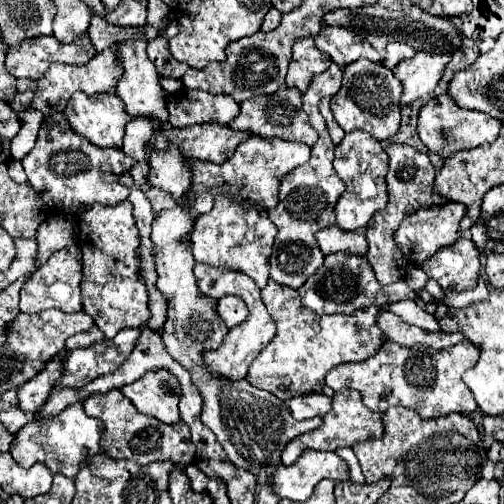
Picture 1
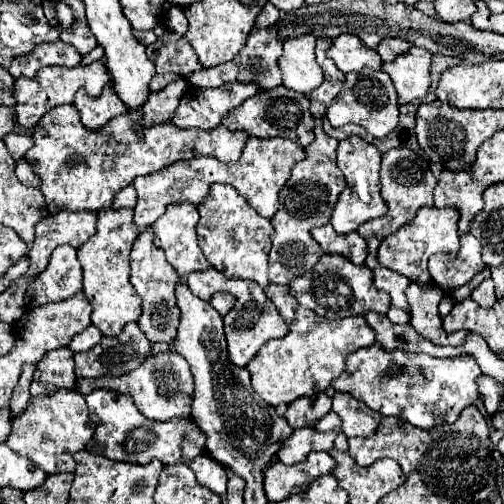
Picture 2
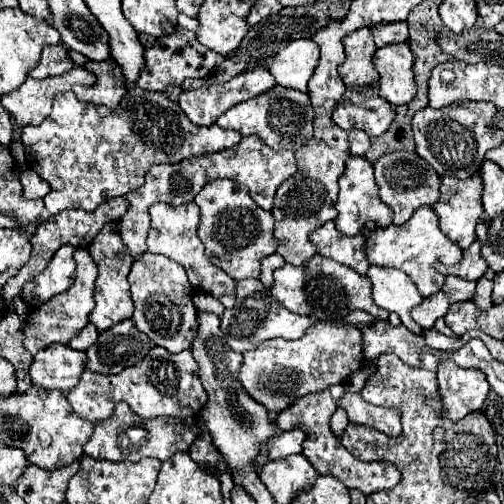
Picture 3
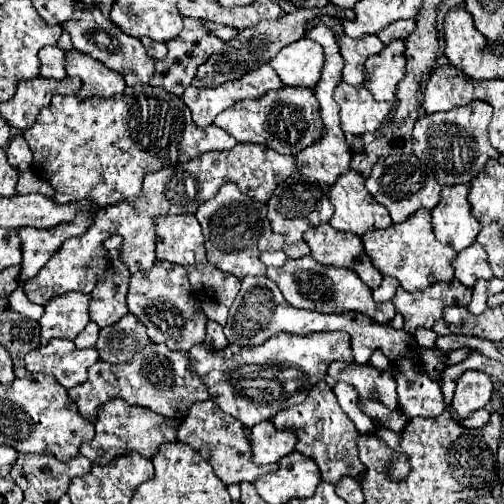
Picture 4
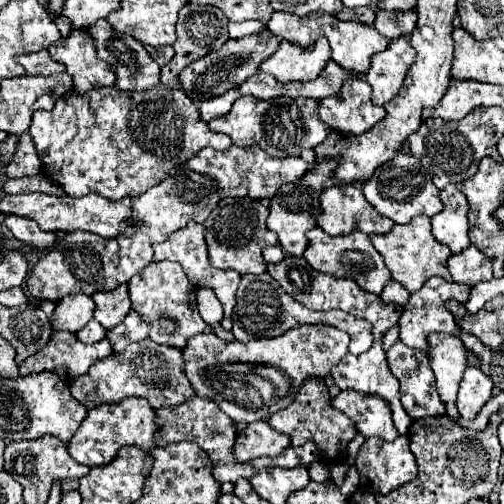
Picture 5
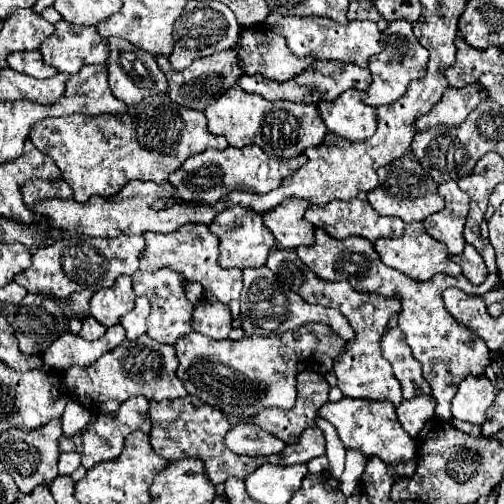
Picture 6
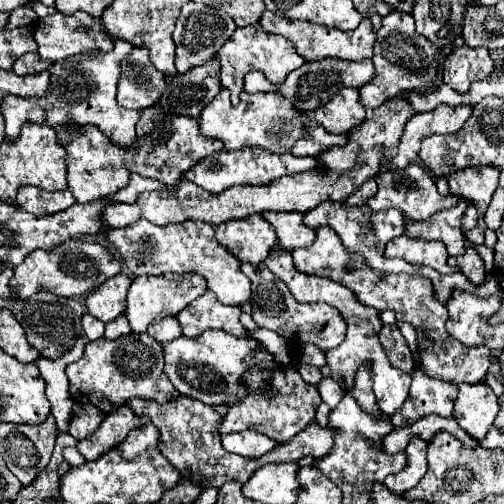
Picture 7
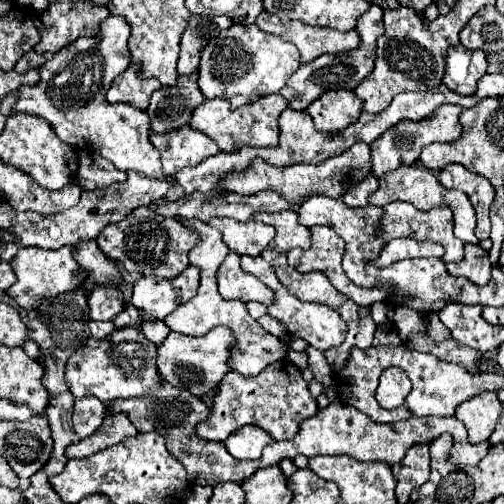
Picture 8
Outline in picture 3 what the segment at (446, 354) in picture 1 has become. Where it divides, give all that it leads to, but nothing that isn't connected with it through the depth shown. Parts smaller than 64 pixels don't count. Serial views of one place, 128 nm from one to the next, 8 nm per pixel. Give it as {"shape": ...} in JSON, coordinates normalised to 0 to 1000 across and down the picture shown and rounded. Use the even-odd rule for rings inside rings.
{"shape":[[[877,714],[865,730],[873,786],[881,794],[881,825],[917,833],[925,821],[956,810],[968,786],[968,754],[952,734],[921,734],[897,714]]]}

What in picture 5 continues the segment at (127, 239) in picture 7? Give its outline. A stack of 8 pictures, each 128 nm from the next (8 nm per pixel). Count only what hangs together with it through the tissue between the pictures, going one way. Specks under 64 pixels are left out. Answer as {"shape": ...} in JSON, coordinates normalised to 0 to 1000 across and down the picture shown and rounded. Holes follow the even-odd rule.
{"shape":[[[381,440],[381,444],[369,444],[365,452],[349,456],[329,480],[321,484],[306,484],[306,516],[317,520],[317,516],[341,516],[341,520],[353,520],[373,556],[389,567],[389,571],[417,571],[425,575],[425,583],[433,587],[433,595],[440,599],[444,607],[444,627],[456,627],[460,623],[460,611],[468,603],[464,595],[464,579],[472,571],[472,560],[476,560],[476,544],[468,536],[437,536],[437,532],[425,532],[413,516],[413,492],[409,492],[409,476],[405,476],[405,448],[393,444],[393,440]]]}

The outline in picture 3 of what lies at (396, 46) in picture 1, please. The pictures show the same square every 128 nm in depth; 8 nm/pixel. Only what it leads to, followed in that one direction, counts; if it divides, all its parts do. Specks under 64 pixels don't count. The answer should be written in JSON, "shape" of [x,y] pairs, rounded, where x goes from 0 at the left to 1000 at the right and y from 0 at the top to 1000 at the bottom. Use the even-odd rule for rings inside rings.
{"shape":[[[782,44],[782,48],[762,48],[762,52],[746,52],[738,60],[742,67],[742,83],[750,95],[770,91],[770,87],[790,87],[790,83],[806,83],[810,79],[810,52],[806,44]]]}

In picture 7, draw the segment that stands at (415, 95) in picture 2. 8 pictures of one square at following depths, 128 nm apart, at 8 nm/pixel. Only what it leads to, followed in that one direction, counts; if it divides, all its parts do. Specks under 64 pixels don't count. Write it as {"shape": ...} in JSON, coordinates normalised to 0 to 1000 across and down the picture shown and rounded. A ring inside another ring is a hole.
{"shape":[[[774,24],[766,36],[758,36],[758,56],[750,60],[750,75],[742,87],[738,123],[742,123],[746,147],[730,167],[714,175],[714,202],[722,206],[722,214],[742,218],[766,198],[782,194],[786,187],[798,187],[806,179],[829,175],[861,159],[865,135],[869,135],[869,107],[873,99],[825,63],[817,28]]]}

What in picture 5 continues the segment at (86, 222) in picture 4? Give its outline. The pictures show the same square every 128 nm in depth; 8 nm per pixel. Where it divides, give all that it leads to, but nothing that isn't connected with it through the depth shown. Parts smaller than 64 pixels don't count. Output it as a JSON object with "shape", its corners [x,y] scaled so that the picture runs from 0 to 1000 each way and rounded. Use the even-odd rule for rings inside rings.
{"shape":[[[12,429],[12,448],[36,480],[44,480],[48,488],[71,492],[71,496],[99,492],[115,472],[111,460],[87,460],[75,452],[71,440],[44,433],[44,429]]]}

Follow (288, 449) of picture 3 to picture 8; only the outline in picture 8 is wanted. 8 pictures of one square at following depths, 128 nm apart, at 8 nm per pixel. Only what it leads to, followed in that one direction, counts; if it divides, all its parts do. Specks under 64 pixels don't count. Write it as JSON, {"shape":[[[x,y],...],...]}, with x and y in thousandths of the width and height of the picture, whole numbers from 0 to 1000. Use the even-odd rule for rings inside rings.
{"shape":[[[480,845],[444,873],[448,893],[472,913],[512,913],[520,893],[540,877],[540,865],[512,845]]]}

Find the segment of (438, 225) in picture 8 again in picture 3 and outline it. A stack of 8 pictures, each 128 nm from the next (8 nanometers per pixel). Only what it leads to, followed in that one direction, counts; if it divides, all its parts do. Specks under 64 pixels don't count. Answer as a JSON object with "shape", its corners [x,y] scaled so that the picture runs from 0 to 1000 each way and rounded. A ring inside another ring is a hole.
{"shape":[[[940,345],[925,357],[905,357],[897,349],[873,353],[873,397],[861,405],[861,421],[873,429],[873,456],[905,480],[917,496],[944,476],[944,444],[956,429],[956,357],[952,345]]]}

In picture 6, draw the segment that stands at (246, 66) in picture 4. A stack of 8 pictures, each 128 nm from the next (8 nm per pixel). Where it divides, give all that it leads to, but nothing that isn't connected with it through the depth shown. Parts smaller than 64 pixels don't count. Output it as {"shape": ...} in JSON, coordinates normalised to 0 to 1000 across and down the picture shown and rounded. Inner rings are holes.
{"shape":[[[464,95],[385,119],[369,139],[353,139],[353,143],[337,131],[333,115],[325,115],[325,111],[310,111],[310,123],[329,143],[329,155],[337,167],[333,187],[337,187],[341,202],[369,210],[369,214],[385,214],[385,218],[409,218],[413,206],[425,206],[480,151],[480,127],[476,127],[476,115],[468,111]]]}

